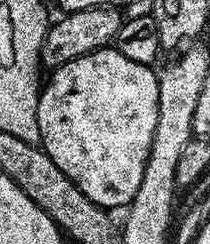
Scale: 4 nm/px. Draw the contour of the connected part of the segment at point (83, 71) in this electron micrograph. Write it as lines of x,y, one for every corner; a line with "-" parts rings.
114,45
85,53
54,68
51,80
42,84
37,105
37,125
41,129
41,146
53,165
99,207
126,208
141,185
147,158
157,129
158,74
146,63
129,61

